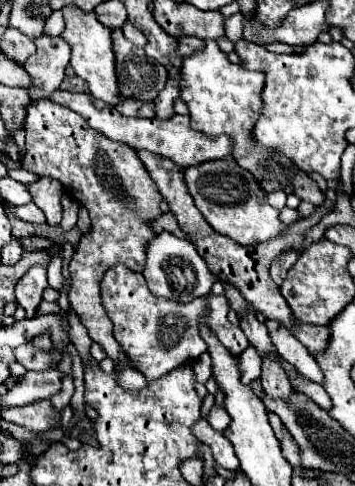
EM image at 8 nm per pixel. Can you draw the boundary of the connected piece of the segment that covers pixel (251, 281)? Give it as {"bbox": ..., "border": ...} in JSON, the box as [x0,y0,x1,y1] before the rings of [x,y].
{"bbox":[137,149,336,327],"border":[[[139,149],[137,151],[137,157],[141,159],[143,167],[147,169],[147,173],[151,175],[151,179],[155,181],[155,185],[159,187],[159,193],[163,195],[163,199],[167,201],[169,205],[169,211],[173,213],[175,221],[179,223],[179,229],[185,233],[185,237],[189,241],[193,241],[193,245],[197,245],[197,253],[203,257],[203,261],[207,263],[209,271],[217,277],[217,281],[223,281],[223,283],[229,283],[233,285],[235,289],[241,291],[241,295],[247,299],[249,305],[253,305],[255,311],[263,313],[265,317],[271,317],[271,319],[279,319],[283,327],[287,327],[293,319],[291,315],[291,309],[287,309],[287,301],[283,299],[283,295],[279,293],[279,287],[273,283],[271,275],[269,275],[269,267],[273,263],[273,259],[283,251],[283,249],[295,249],[299,251],[303,247],[303,241],[305,241],[305,233],[317,225],[321,221],[322,217],[331,212],[336,202],[336,191],[328,189],[326,191],[326,201],[323,207],[318,207],[313,211],[311,217],[305,217],[301,221],[295,221],[287,227],[287,231],[275,239],[269,239],[265,243],[257,243],[257,245],[251,245],[251,247],[241,247],[237,245],[235,241],[219,235],[217,231],[211,231],[211,225],[203,219],[203,215],[199,215],[199,209],[195,207],[185,183],[183,183],[183,177],[181,177],[181,171],[177,169],[177,165],[169,159],[163,159],[159,155],[151,155],[149,151],[143,151]]]}

